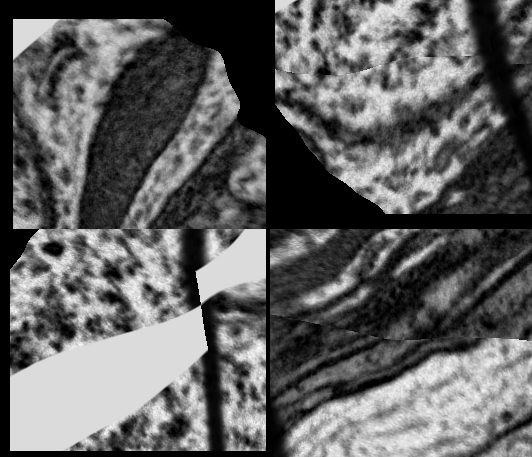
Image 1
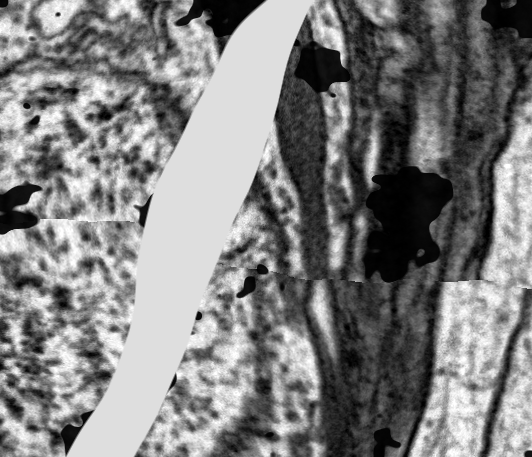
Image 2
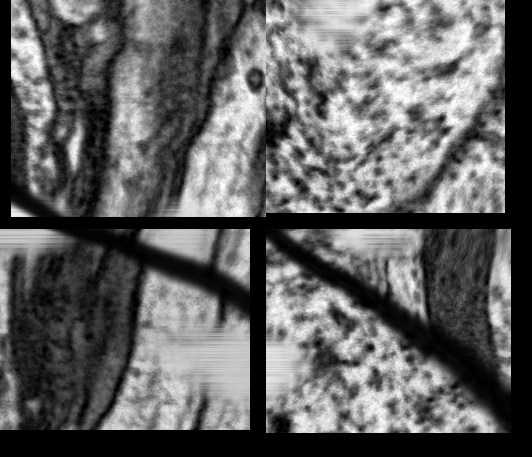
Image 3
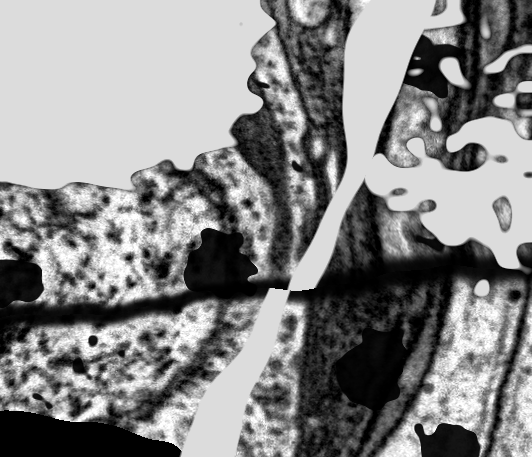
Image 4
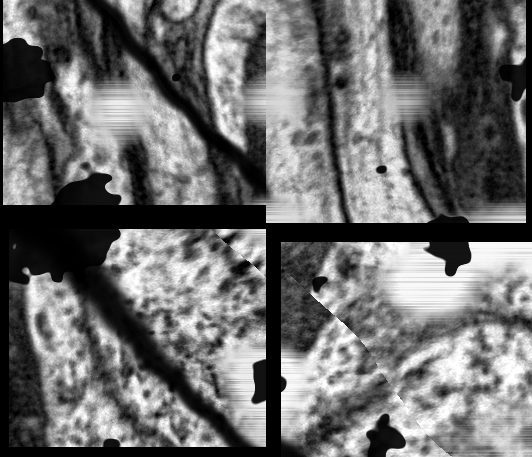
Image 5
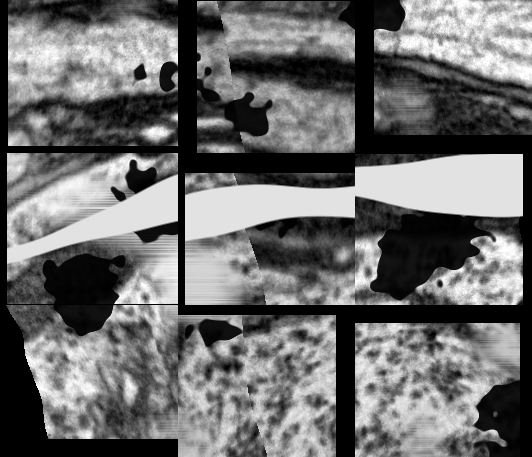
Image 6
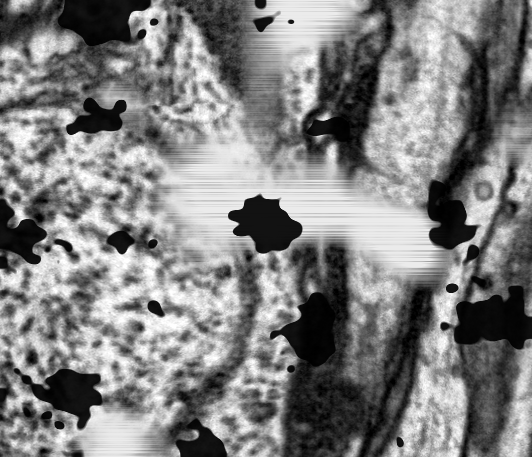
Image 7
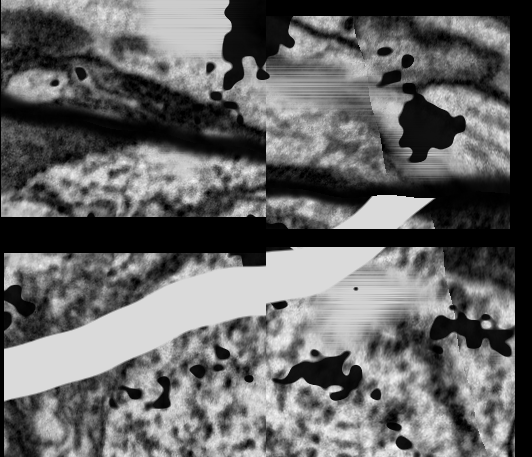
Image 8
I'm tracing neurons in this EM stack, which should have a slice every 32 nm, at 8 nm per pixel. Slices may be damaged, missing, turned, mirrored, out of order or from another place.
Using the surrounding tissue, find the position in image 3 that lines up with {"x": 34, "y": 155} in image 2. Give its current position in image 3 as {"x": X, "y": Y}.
{"x": 308, "y": 353}

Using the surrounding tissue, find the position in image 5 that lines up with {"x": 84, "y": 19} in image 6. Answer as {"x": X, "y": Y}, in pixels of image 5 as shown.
{"x": 117, "y": 51}

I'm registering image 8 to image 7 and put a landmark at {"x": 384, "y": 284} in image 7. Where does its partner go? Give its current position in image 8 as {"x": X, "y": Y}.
{"x": 315, "y": 129}

